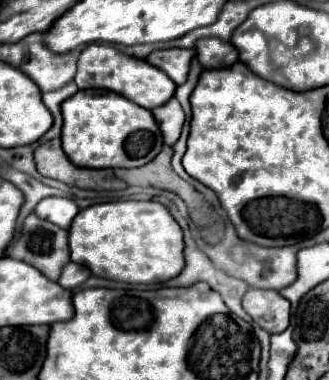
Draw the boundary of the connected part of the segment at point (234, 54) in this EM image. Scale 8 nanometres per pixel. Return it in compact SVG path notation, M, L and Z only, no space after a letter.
M204 39L196 43L196 57L206 69L222 69L238 59L238 49L222 39Z

